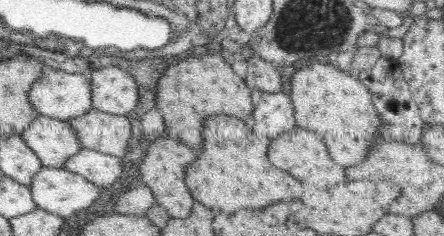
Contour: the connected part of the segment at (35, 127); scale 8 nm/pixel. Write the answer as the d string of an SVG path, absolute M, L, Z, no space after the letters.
M45 115L36 117L20 137L46 168L64 168L83 149L68 122Z

